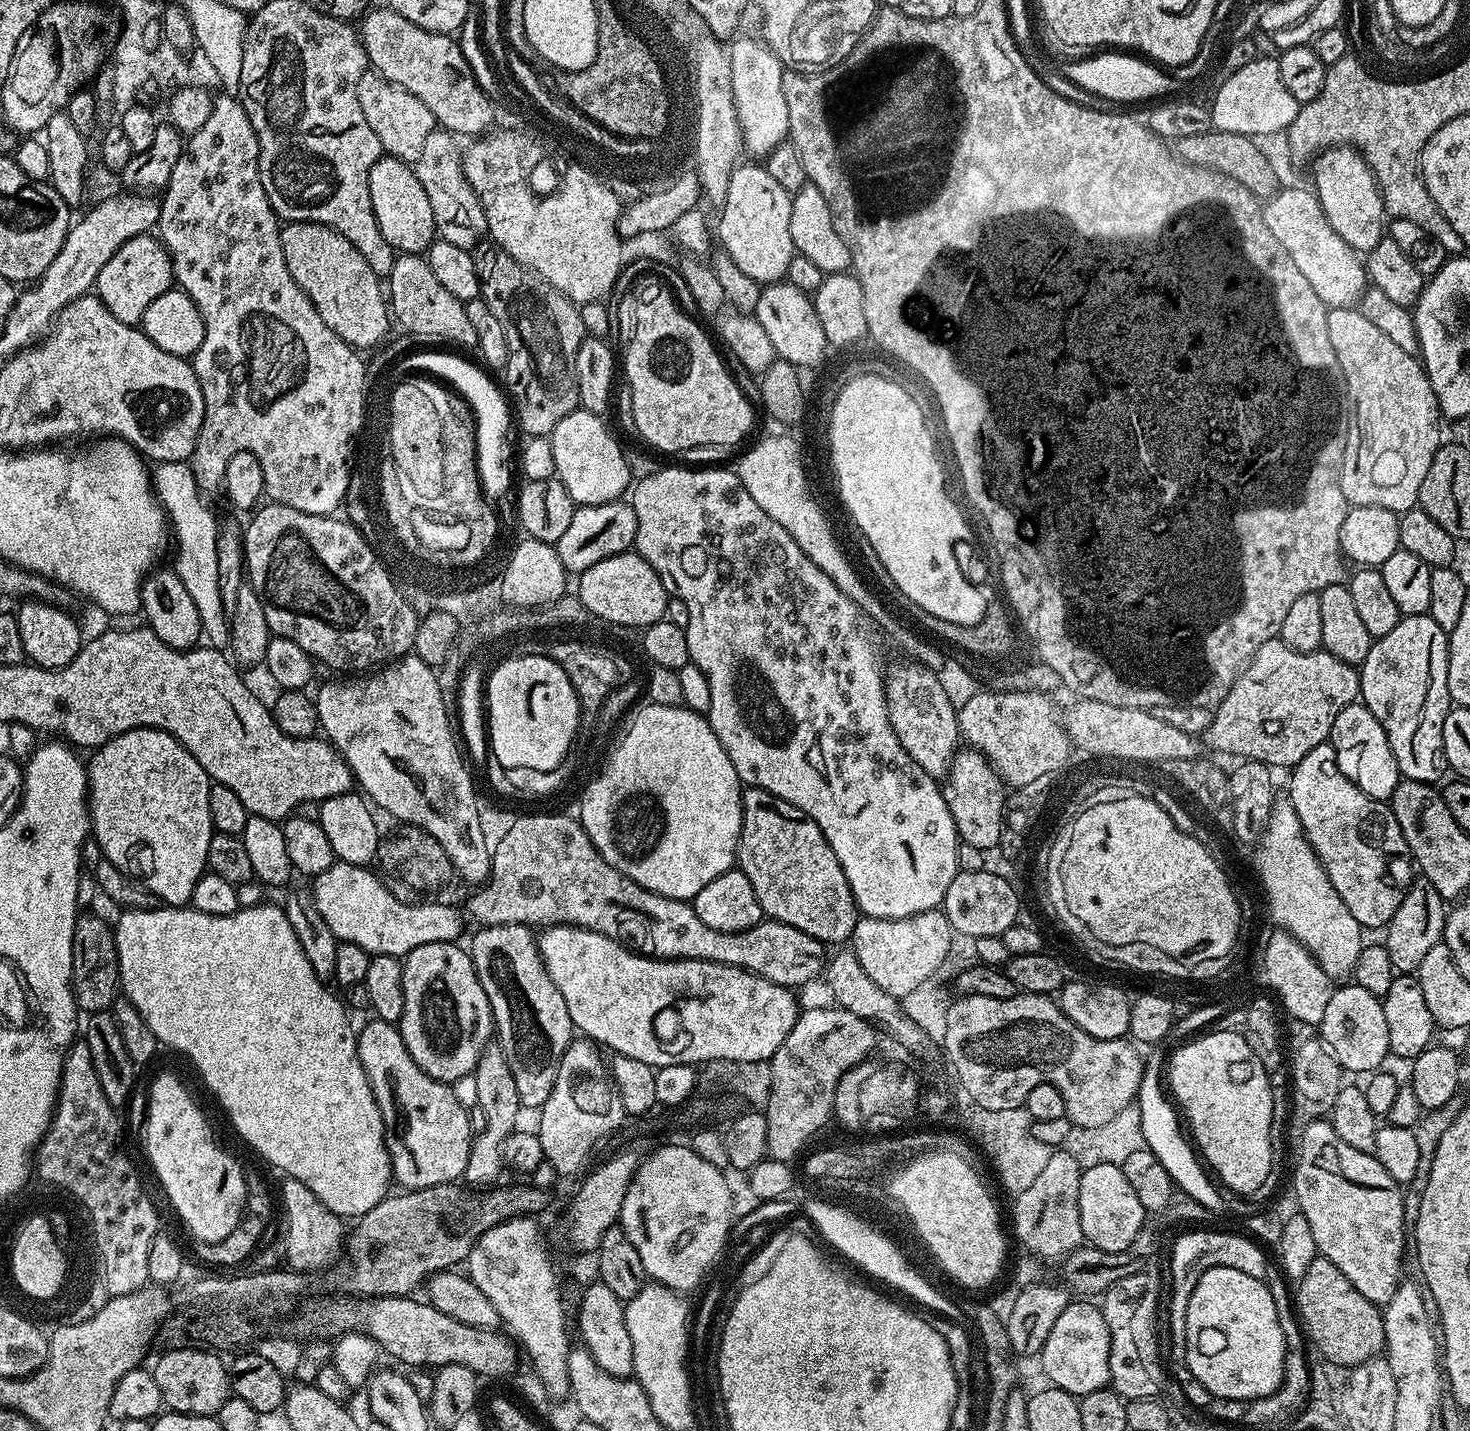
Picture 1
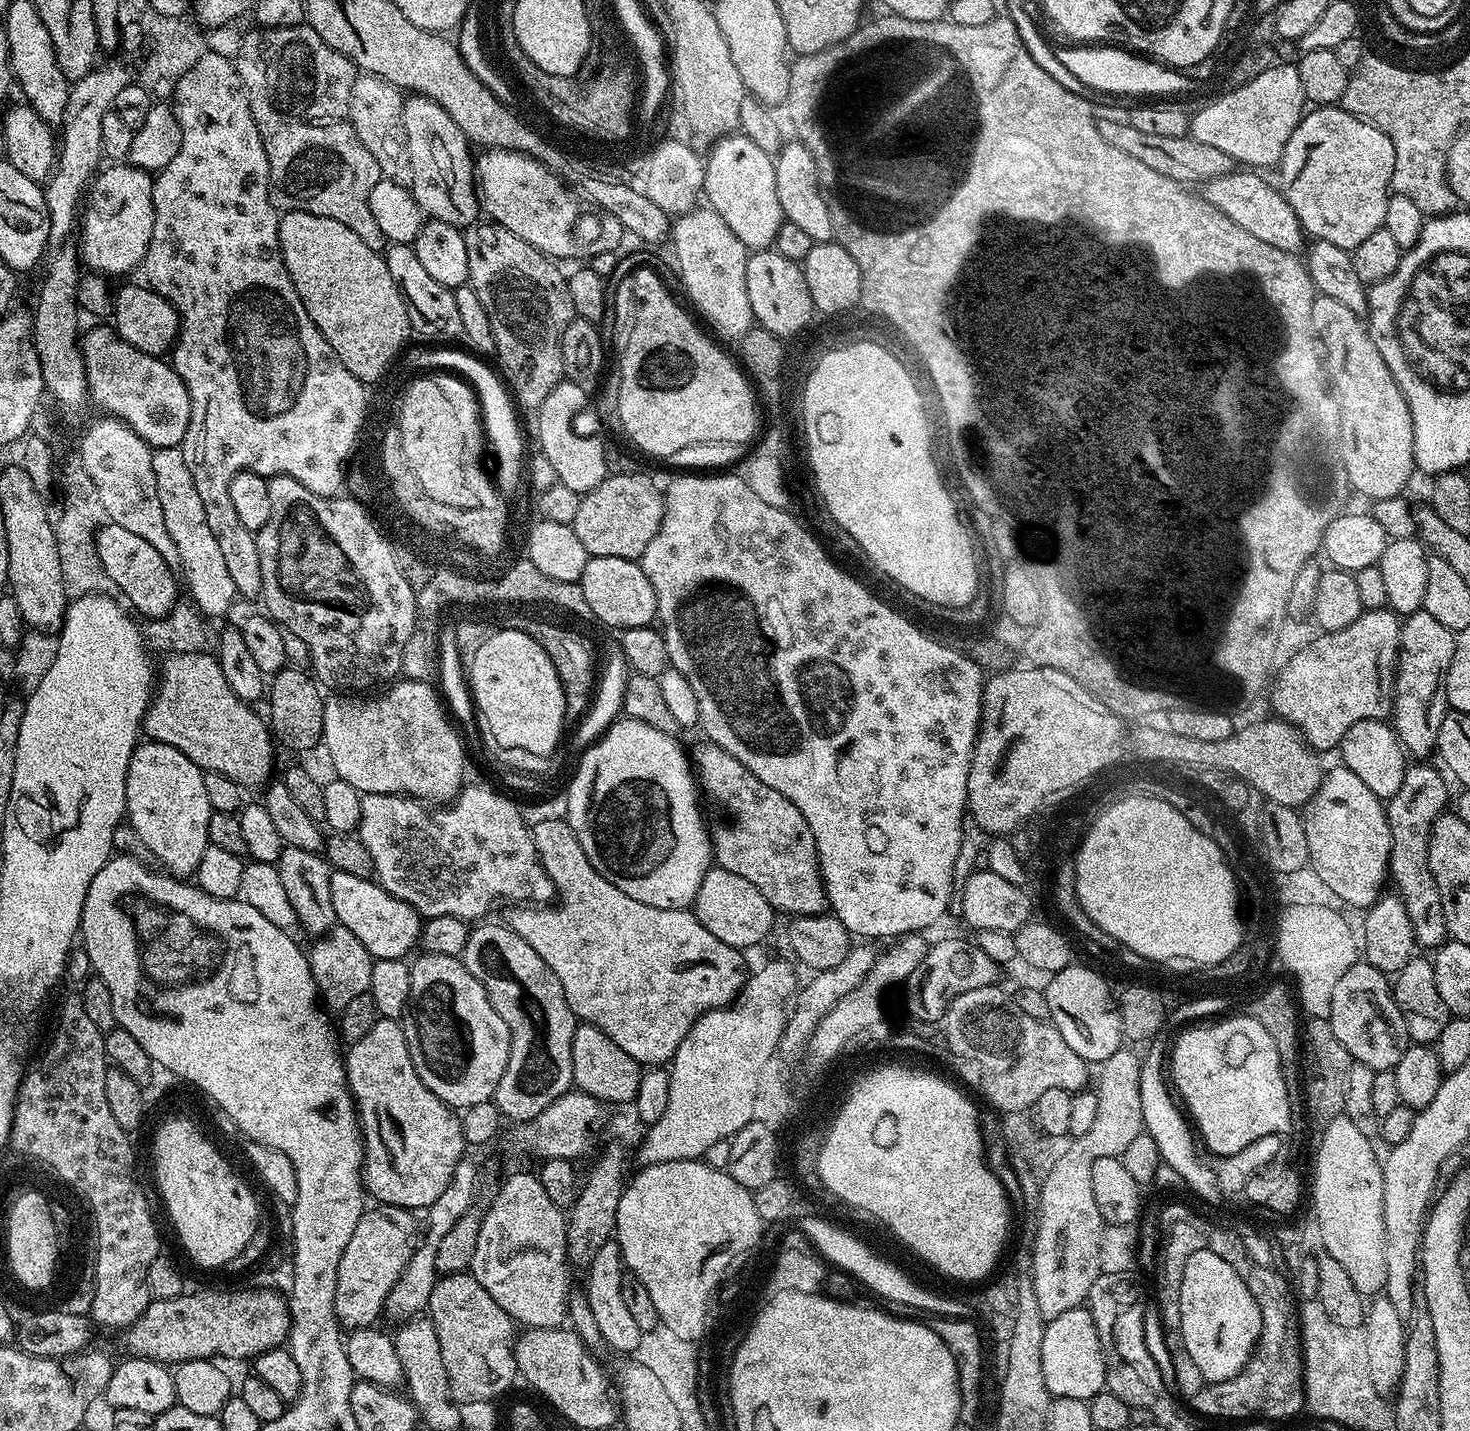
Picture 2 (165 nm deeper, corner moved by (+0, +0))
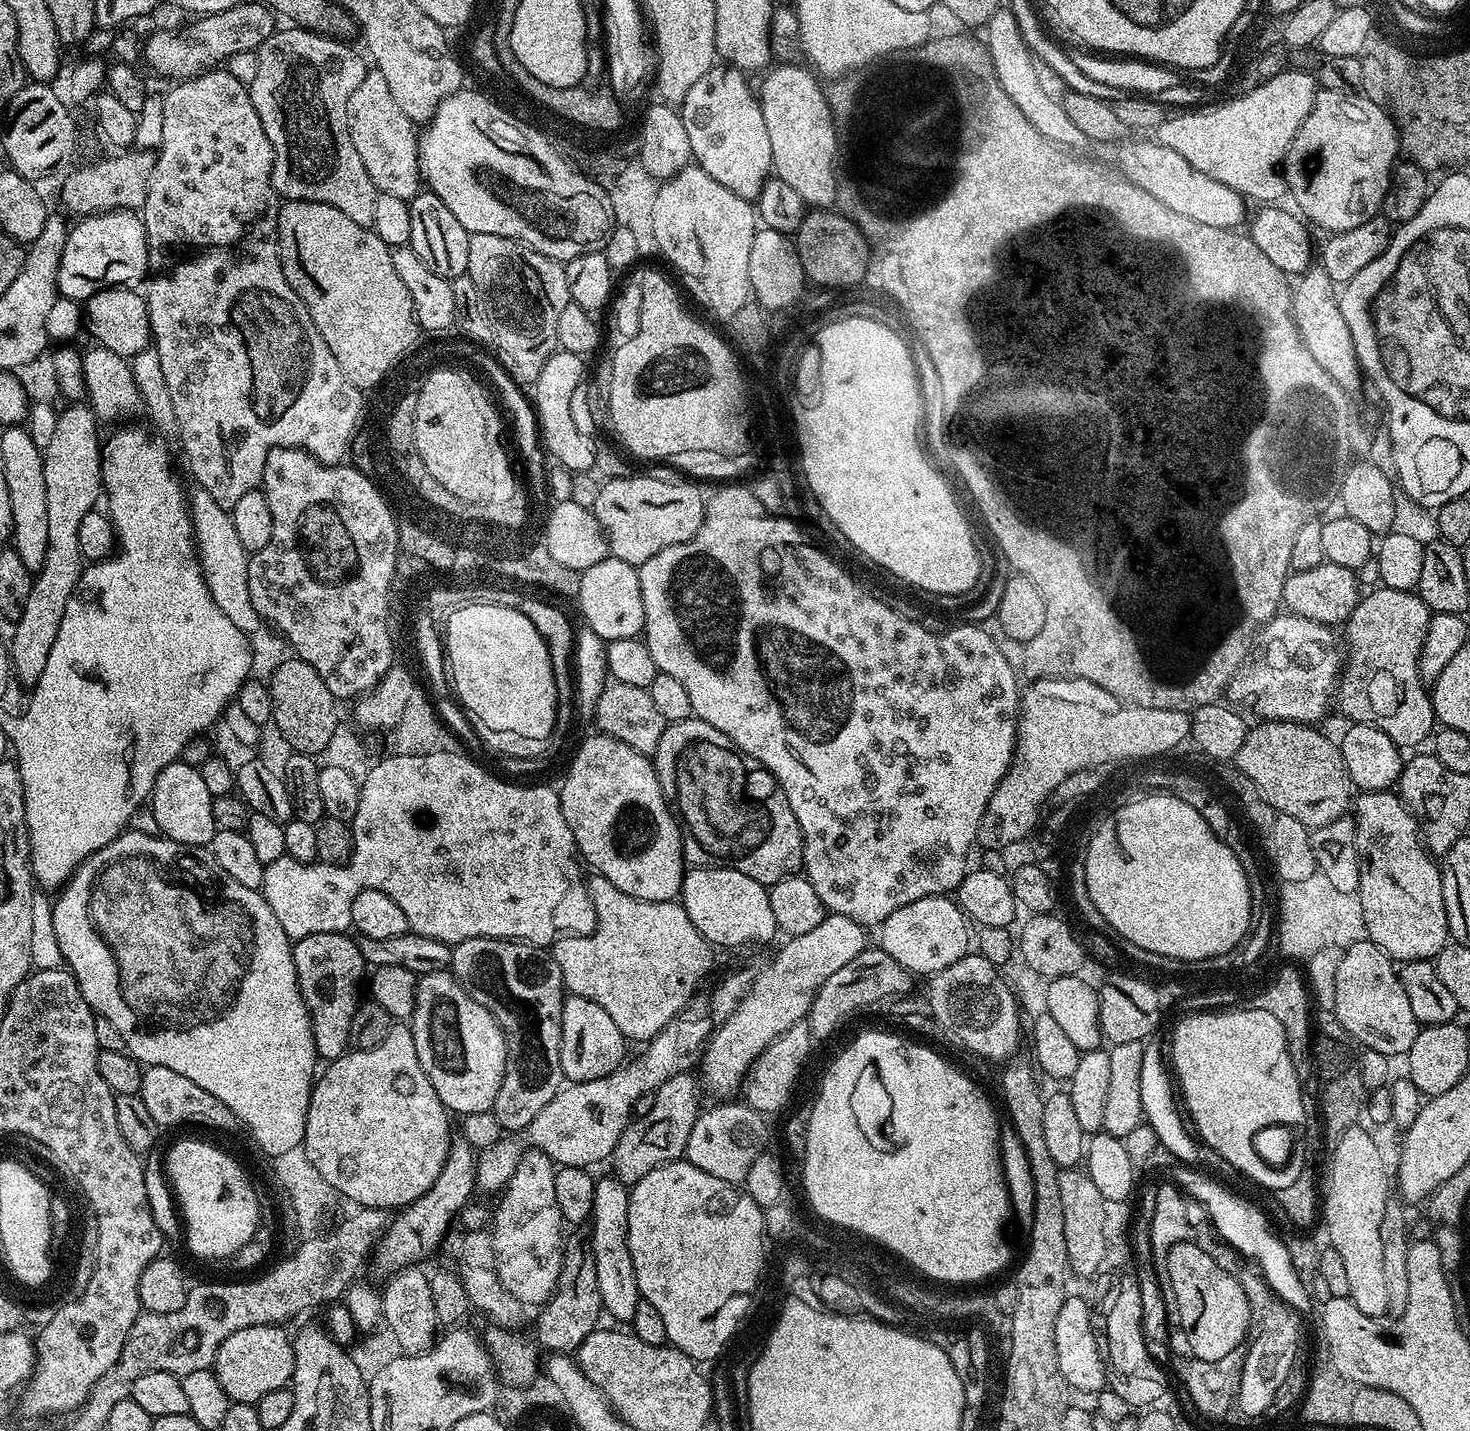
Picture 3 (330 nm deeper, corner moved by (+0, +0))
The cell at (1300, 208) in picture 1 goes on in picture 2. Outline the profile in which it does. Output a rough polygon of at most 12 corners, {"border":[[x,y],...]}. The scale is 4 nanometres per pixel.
{"border":[[1256,170],[1205,183],[1203,199],[1283,252],[1306,244],[1290,202]]}

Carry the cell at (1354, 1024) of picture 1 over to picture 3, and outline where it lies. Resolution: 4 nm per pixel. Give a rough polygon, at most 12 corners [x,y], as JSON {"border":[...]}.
{"border":[[1367,938],[1338,957],[1338,1022],[1403,1057],[1422,1026],[1392,957]]}

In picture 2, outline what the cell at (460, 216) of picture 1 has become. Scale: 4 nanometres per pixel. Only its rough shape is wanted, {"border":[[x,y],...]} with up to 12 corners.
{"border":[[412,94],[404,125],[412,196],[461,230],[482,209],[470,141]]}

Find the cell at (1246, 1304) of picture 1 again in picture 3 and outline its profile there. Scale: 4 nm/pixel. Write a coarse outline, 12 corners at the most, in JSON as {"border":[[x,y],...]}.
{"border":[[1190,1242],[1164,1261],[1189,1353],[1214,1362],[1251,1322],[1243,1283]]}

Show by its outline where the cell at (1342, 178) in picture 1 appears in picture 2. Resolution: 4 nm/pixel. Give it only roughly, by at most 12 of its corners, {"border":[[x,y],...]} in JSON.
{"border":[[1339,106],[1305,111],[1278,191],[1312,240],[1384,226],[1394,142]]}

